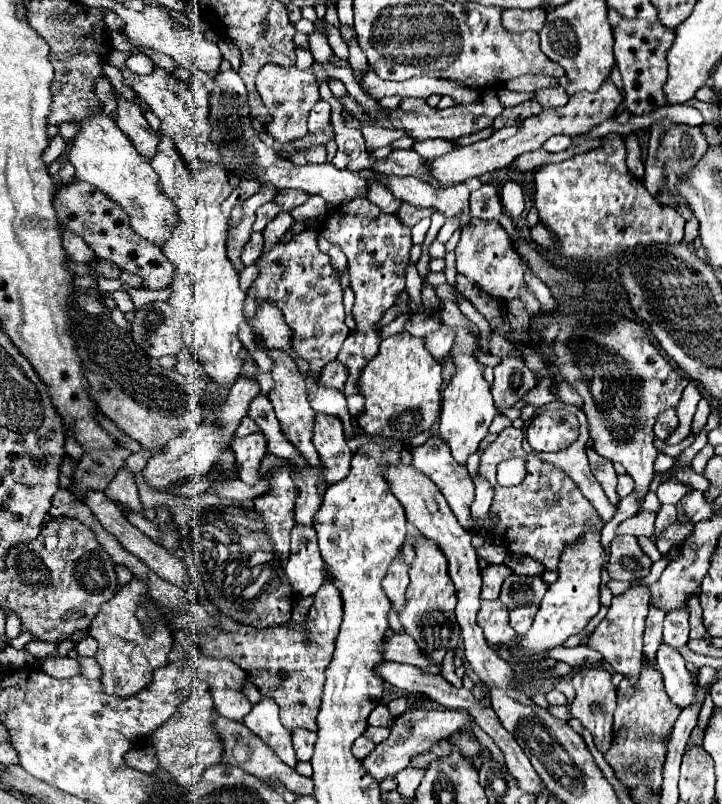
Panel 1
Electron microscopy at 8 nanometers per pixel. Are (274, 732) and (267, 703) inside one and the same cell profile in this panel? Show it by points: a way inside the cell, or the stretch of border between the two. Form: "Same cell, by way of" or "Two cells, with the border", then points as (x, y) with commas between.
Same cell, by way of (270, 718)

